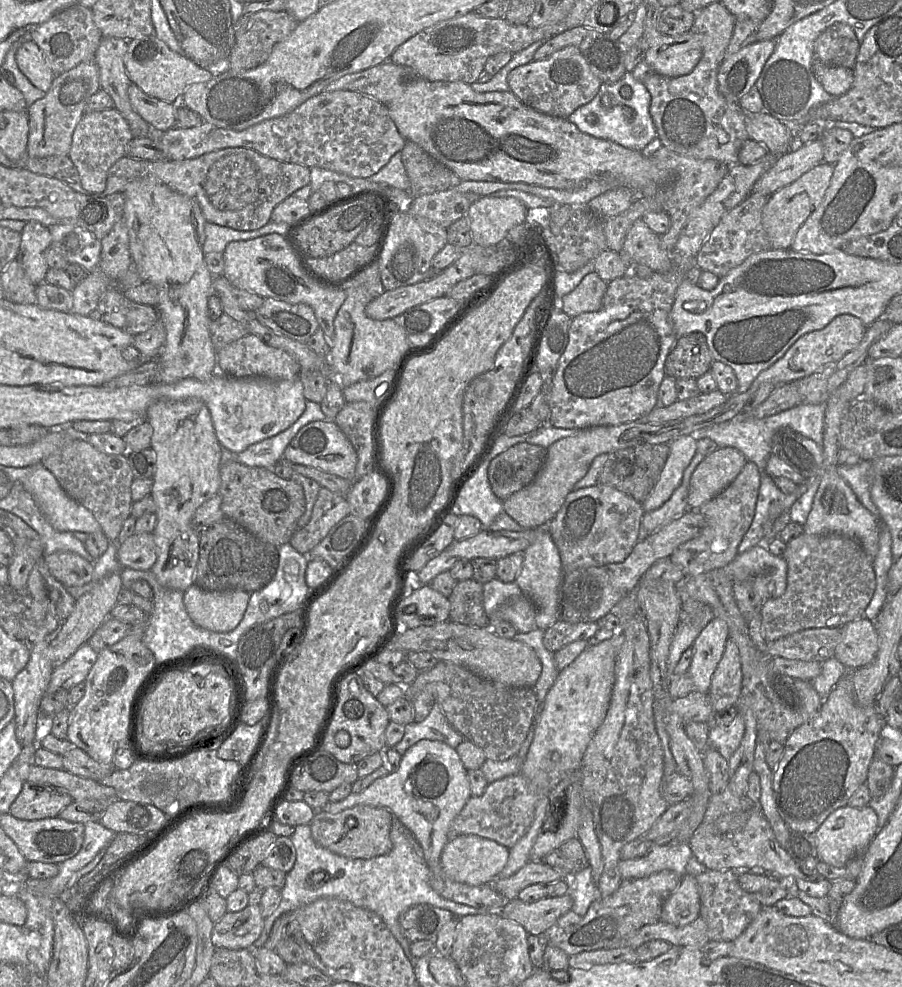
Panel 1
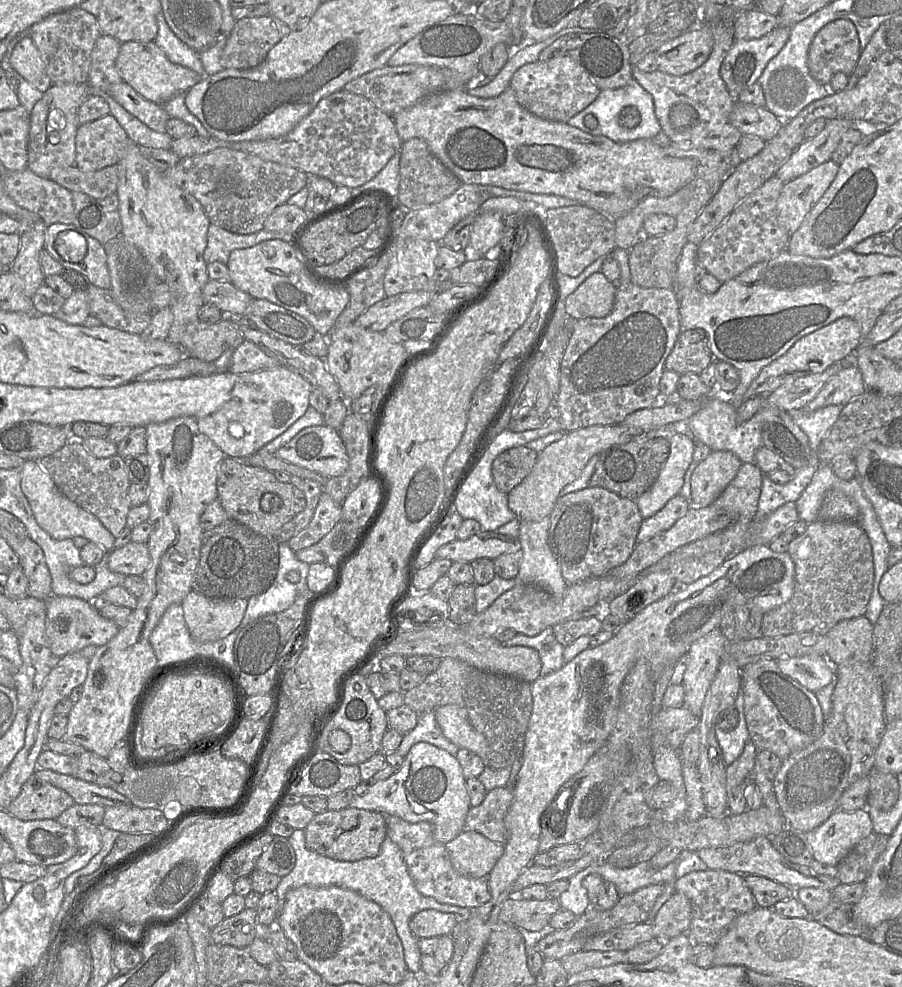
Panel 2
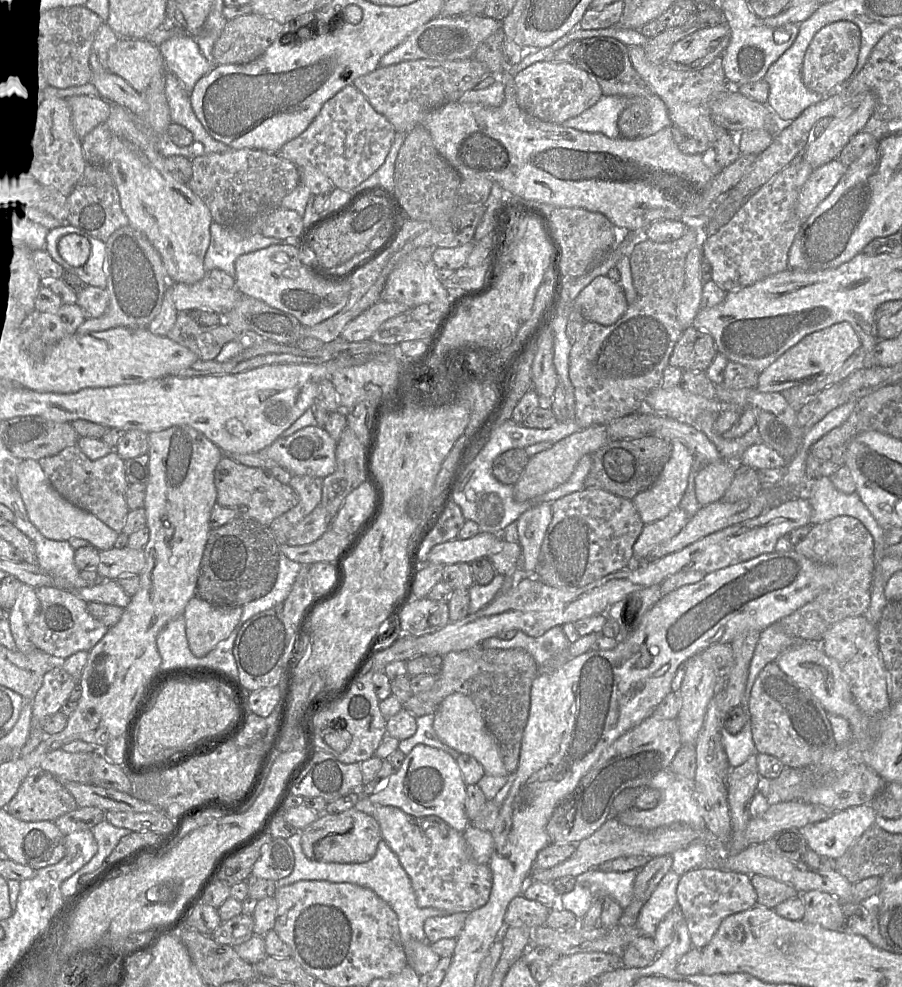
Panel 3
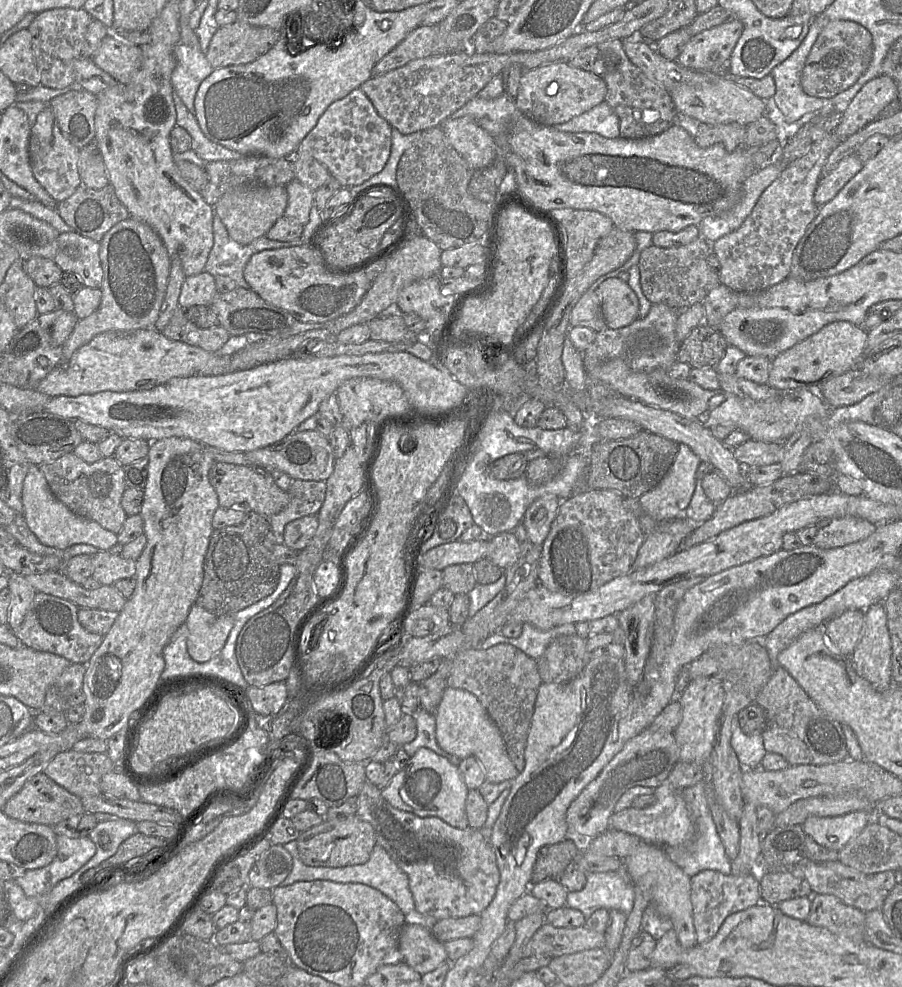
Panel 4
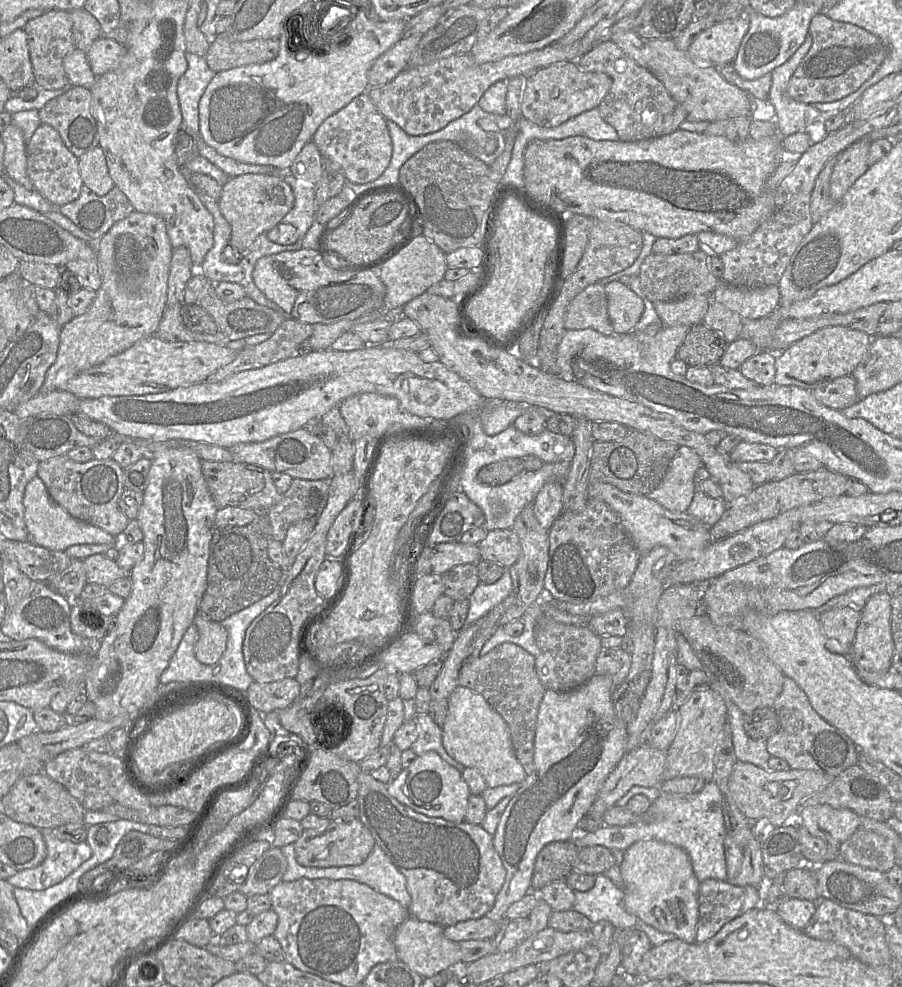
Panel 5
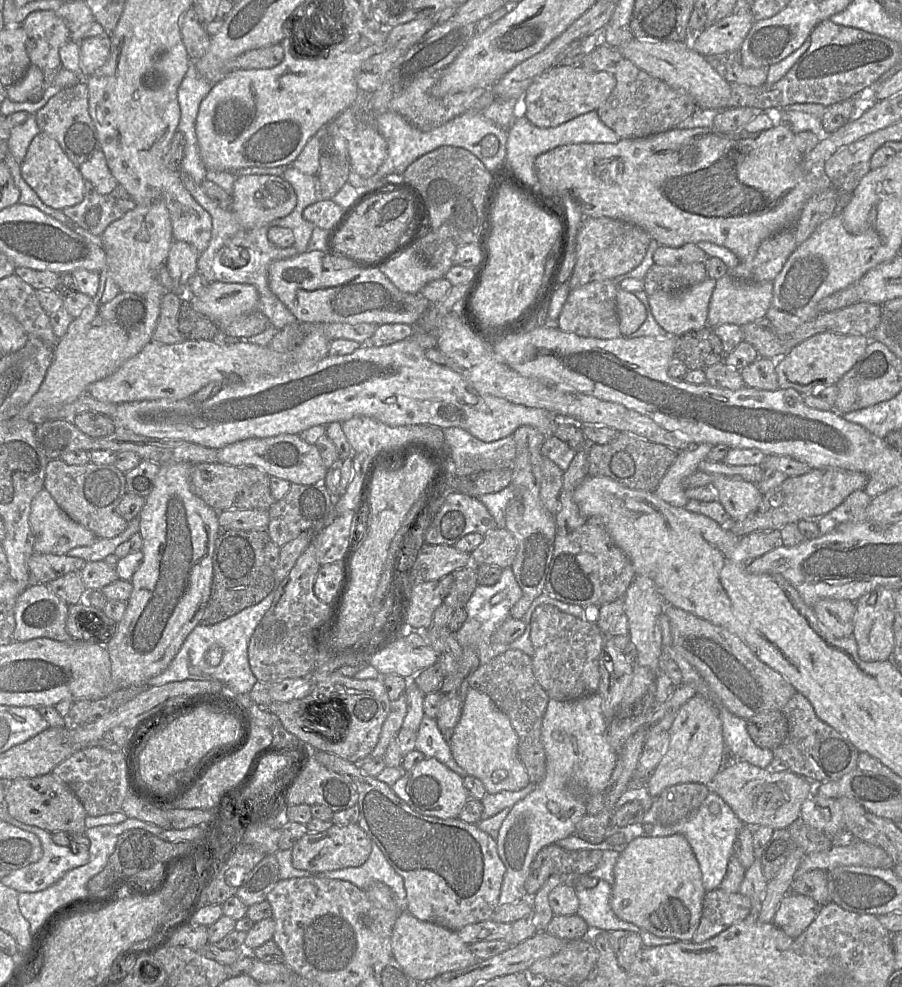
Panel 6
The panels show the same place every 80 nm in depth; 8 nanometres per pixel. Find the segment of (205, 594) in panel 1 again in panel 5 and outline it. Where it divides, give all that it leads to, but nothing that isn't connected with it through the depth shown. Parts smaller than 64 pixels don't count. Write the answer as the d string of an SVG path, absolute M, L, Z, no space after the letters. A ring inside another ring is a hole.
M200 611L193 624L198 629L199 639L195 645L195 657L205 665L216 663L226 650L228 633L220 622L213 621Z

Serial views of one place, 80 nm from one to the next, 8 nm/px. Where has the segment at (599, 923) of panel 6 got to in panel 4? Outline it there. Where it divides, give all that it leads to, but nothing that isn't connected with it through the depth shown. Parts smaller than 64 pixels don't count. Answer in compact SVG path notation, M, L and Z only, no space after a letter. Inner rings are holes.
M585 872L586 885L580 891L568 892L566 905L590 917L596 910L618 910L626 916L634 904L633 883L626 882L615 872Z

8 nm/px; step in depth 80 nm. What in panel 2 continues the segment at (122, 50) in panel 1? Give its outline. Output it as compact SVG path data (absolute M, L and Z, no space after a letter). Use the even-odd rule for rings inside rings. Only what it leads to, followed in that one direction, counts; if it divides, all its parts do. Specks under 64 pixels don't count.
M100 35L91 53L88 84L108 93L112 85L122 82L116 69L121 43L108 35Z

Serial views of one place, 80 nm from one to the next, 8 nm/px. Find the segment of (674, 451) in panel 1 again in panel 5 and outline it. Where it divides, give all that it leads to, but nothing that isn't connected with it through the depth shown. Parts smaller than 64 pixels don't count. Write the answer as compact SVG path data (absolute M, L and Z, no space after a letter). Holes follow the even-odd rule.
M680 446L660 485L646 496L671 512L686 512L695 493L695 472L703 466L691 448Z

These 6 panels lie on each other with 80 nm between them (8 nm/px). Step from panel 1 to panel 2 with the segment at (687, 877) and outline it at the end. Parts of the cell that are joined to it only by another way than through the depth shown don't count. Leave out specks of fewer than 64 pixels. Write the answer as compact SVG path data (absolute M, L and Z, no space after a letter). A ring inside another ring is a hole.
M674 892L652 920L656 938L668 941L687 933L691 920L692 908L689 899L682 893Z

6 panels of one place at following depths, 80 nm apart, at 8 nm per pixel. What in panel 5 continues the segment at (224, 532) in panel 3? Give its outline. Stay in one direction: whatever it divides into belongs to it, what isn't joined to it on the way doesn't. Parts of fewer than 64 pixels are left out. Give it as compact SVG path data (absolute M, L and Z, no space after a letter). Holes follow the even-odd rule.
M259 513L248 525L217 528L211 543L207 569L207 588L199 604L199 611L207 618L221 622L272 593L283 577L283 570L268 556L268 545L273 540L267 513Z

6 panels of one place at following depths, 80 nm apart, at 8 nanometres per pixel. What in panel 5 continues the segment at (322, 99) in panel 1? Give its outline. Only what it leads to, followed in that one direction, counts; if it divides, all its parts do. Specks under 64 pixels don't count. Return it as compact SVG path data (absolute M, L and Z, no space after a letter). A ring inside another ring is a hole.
M367 92L325 119L311 140L324 159L338 166L347 181L356 184L377 179L387 168L392 156L392 141L386 119Z

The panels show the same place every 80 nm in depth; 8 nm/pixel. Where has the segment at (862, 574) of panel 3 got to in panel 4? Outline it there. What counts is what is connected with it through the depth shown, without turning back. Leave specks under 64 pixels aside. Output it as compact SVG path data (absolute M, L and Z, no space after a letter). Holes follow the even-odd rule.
M858 517L834 518L818 529L812 545L821 549L844 547L868 538L877 526Z

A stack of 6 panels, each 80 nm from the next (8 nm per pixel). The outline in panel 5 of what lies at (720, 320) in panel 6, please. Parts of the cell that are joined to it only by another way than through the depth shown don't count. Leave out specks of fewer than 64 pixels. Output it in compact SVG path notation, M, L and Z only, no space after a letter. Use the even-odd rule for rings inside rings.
M720 280L712 293L712 299L738 313L741 318L760 319L770 315L780 303L778 286L743 288Z

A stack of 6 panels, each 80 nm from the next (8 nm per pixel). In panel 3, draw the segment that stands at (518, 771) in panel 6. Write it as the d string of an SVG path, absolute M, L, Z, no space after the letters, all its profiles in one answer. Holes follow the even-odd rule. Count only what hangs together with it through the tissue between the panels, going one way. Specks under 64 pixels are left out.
M456 692L447 696L434 712L434 730L441 742L455 749L460 754L468 754L481 763L485 774L508 776L499 754L498 743L473 701L466 695Z

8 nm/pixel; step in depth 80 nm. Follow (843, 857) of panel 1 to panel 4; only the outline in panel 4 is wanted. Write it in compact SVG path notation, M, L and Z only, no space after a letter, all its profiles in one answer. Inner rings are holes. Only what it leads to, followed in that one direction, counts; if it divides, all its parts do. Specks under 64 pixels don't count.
M857 811L835 817L810 816L801 827L819 845L839 852L873 820L873 814Z

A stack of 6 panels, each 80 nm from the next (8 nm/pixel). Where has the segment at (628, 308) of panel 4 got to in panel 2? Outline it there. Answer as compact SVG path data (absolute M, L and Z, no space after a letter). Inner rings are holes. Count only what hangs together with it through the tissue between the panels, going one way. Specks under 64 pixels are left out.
M601 272L590 275L578 288L564 301L566 316L574 319L603 318L613 309L617 284L610 282Z

